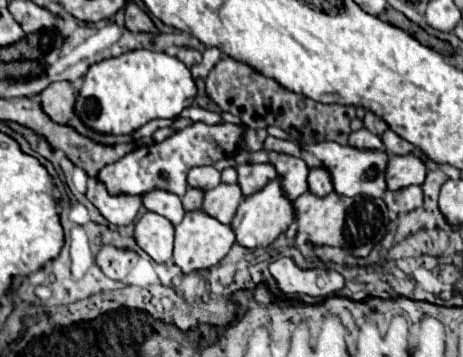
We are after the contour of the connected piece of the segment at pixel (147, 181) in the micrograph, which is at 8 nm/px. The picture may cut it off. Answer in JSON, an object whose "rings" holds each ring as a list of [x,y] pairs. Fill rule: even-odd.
{"rings":[[[192,123],[190,127],[176,131],[174,135],[164,139],[162,143],[136,147],[126,157],[118,159],[116,163],[106,165],[98,173],[98,179],[102,183],[106,183],[110,193],[124,191],[130,195],[144,195],[152,189],[168,189],[168,191],[182,197],[182,193],[186,189],[188,171],[198,165],[214,165],[224,155],[234,155],[242,143],[242,133],[244,133],[244,127],[238,127],[232,123],[210,125],[210,127],[206,123]],[[164,173],[168,177],[162,177]]]}

